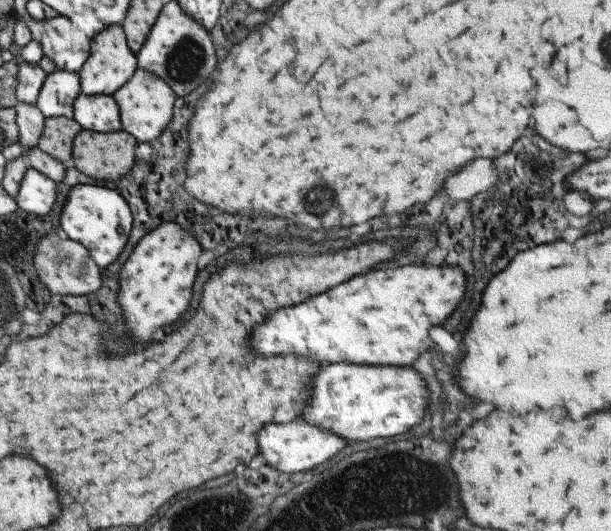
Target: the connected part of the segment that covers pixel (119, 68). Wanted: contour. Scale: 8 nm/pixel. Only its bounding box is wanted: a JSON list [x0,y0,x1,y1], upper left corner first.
[78,24,138,95]

